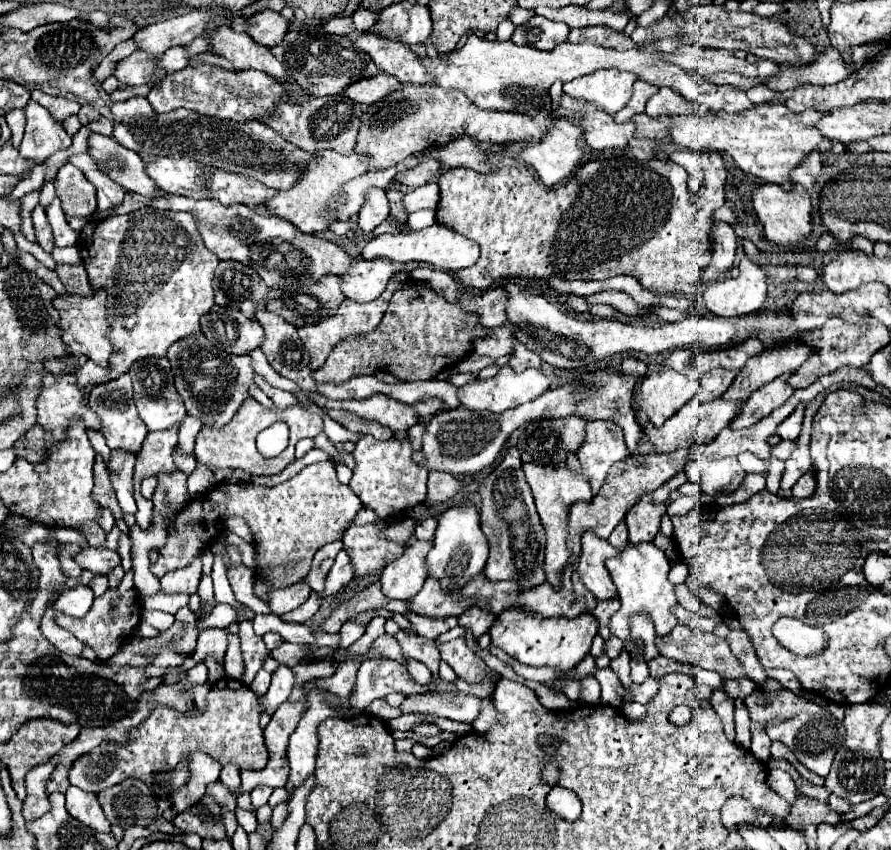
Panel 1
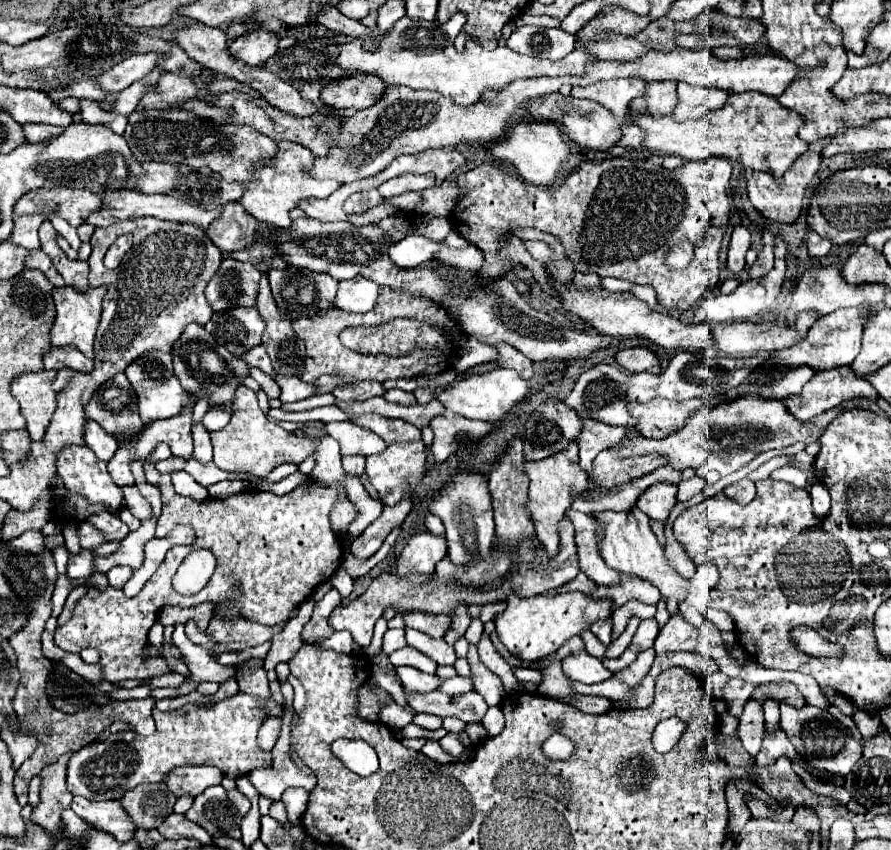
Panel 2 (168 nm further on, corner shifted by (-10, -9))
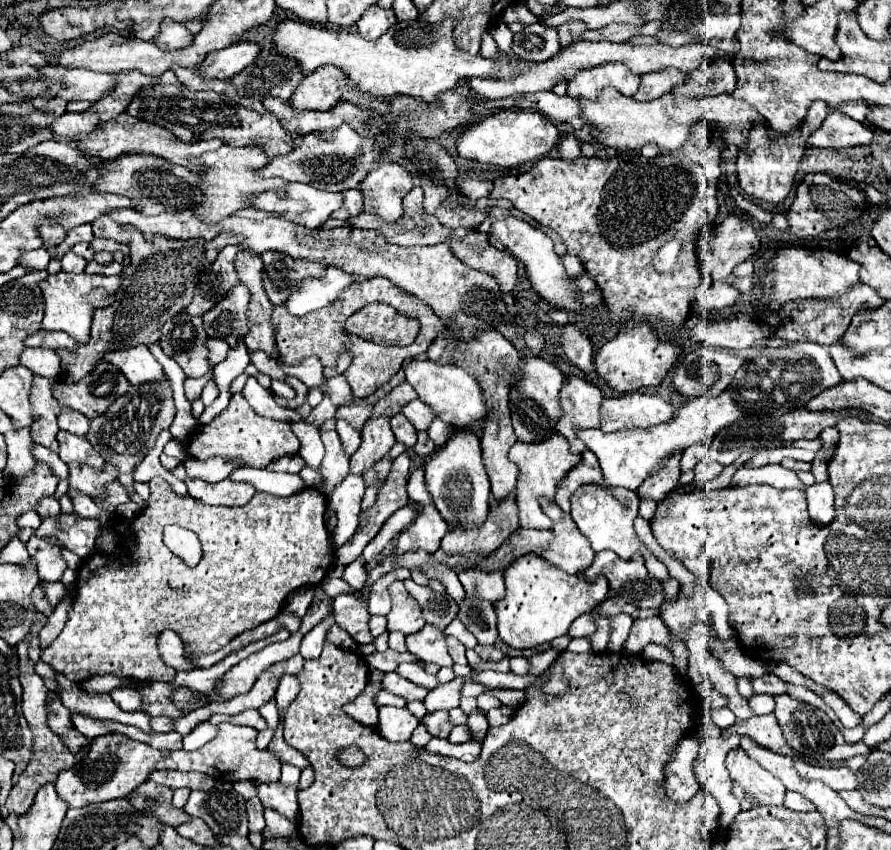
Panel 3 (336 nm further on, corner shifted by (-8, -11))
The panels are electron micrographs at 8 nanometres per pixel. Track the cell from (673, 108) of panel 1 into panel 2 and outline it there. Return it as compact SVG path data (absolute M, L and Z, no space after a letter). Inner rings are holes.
M679 83L673 119L677 121L697 119L699 115L705 115L721 107L728 97L729 91L719 87L693 87Z

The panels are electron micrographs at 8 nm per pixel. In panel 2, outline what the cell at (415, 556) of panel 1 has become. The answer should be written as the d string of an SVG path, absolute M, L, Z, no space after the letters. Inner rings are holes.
M429 531L415 533L397 559L397 575L407 573L433 573L435 563L447 555L445 537L431 535Z

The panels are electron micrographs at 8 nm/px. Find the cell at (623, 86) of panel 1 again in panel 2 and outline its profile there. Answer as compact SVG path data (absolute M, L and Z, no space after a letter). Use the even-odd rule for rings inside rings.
M627 77L627 79L609 79L609 81L597 81L587 87L573 87L571 95L579 99L591 99L601 103L605 109L609 109L617 117L625 117L629 103L639 97L645 89L645 81L639 77Z

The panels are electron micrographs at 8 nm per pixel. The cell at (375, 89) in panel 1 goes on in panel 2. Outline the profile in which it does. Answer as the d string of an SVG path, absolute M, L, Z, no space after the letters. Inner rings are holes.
M353 71L347 77L331 81L321 89L321 101L335 109L365 109L371 107L385 91L385 83L377 75Z

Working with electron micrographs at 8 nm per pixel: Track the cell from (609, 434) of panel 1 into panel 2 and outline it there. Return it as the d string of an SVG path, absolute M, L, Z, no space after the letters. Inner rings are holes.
M581 419L581 435L577 439L579 443L579 465L591 473L591 463L595 459L595 455L603 449L609 449L613 445L617 445L625 435L625 427L615 427L615 425L607 425L595 419Z

